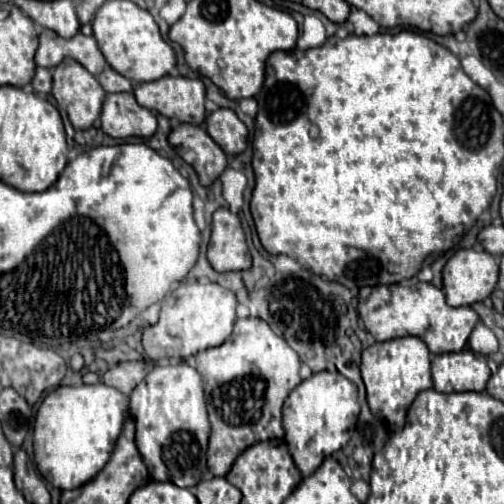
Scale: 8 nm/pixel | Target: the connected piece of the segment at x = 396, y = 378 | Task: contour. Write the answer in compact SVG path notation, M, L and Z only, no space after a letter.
M401 337L383 343L375 343L363 351L361 375L367 387L367 403L375 417L387 421L389 429L401 429L405 415L419 391L431 389L431 359L429 349L419 337Z

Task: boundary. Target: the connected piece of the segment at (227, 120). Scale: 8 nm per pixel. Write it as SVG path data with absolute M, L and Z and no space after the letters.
M217 109L209 113L207 133L227 155L243 153L247 147L247 127L231 109Z

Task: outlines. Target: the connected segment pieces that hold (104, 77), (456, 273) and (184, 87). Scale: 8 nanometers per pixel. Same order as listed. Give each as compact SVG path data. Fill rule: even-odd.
M109 65L103 69L101 75L97 75L97 81L101 83L101 87L107 93L121 93L121 91L131 91L131 81L125 79L123 75L119 75L115 69L111 69Z
M459 249L443 267L443 291L451 307L483 301L495 289L499 265L493 255L479 249Z
M161 77L141 83L133 91L139 105L155 109L169 119L201 125L205 121L205 85L201 79Z

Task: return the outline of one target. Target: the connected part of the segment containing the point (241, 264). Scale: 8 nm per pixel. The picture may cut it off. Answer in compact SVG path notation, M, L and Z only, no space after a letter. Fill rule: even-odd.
M217 209L213 213L213 231L207 259L219 273L245 271L251 267L251 255L245 243L241 221L229 209Z

